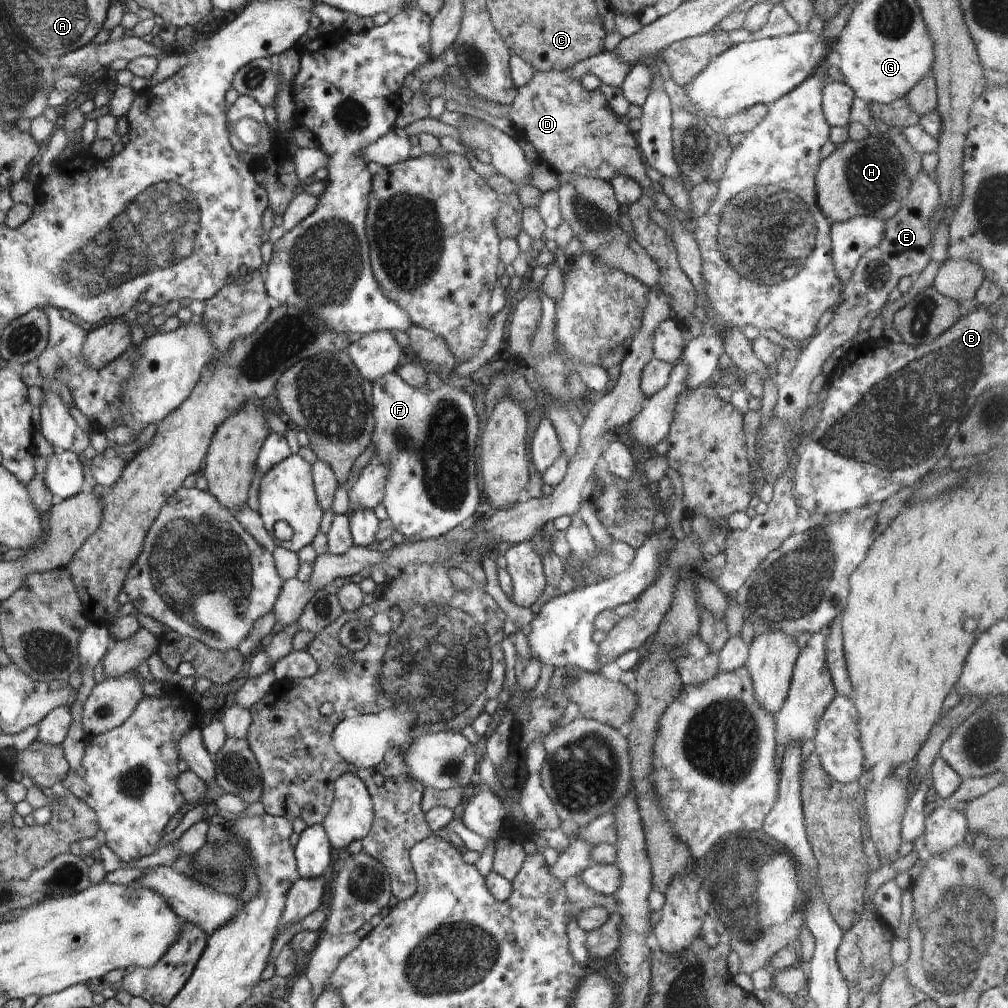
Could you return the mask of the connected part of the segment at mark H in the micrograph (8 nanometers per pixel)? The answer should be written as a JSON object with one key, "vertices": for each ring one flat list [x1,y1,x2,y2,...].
{"vertices":[[868,135,868,138,865,138,864,140,859,141,846,141,842,144,836,145,833,152,827,157,823,158,821,160,820,166,818,167,818,172,815,174,815,191,816,191,816,198,817,198,817,204,820,207,820,210,822,211,822,214,826,216,830,222,833,223,840,223,842,221,853,219,856,217,876,217,880,220,888,220,889,218,892,218,894,214,902,208,902,205,904,204,905,200,907,199,909,190,911,189,911,178,907,175,906,169,905,169,905,160,904,157,900,154,900,151,898,148,896,148,893,145,892,141,889,141,886,137,888,135,884,135,882,138,880,138,879,135]]}

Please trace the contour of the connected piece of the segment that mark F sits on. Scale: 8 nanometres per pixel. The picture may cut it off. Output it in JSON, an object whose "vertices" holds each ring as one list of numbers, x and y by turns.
{"vertices":[[396,372,384,374,382,378,372,383,373,417,375,418,375,429,372,441,378,446,376,455,382,455,387,460,387,479,385,484,385,495,383,496,384,508,390,518,395,530,401,532,406,540,422,540,426,538,435,539,446,533,452,532,462,526,467,525,475,512,483,507,483,495,481,490,480,474,478,473,478,447,476,446,476,436,478,436,478,417,474,411,474,402,468,393,462,388,449,386,440,383,436,390,428,389,428,384,420,388,411,387,406,384]]}

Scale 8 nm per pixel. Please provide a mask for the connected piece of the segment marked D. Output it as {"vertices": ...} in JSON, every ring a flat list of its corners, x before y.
{"vertices":[[549,70,548,72,540,72,534,71,532,78,528,84,521,86,518,88,517,95,513,100,513,103,507,106,506,118,512,122,514,126,524,134,526,140,528,142,532,142,534,148,536,148,537,156,541,162,547,162,549,166,556,173,574,173,575,175,582,175,583,177,596,177,597,179,602,179,605,181,609,181,613,179,616,175,626,175,631,179,634,179,642,188,643,191,647,192,649,197,645,197,645,200,652,200,652,196,654,191,650,187,652,181,646,175,646,170,644,169,644,165,642,164,642,158,640,157,641,152,639,151,639,146,637,145,636,135,628,130,628,127,622,123,622,121,607,107,607,98,604,96,604,93,600,89,596,89,595,91,586,90,580,81,571,79,569,77,569,70,566,71,557,71,557,70]]}

